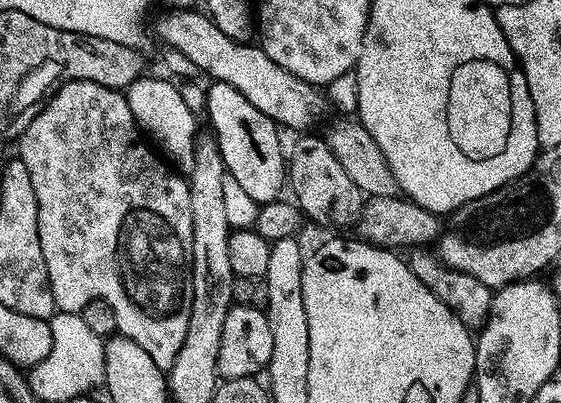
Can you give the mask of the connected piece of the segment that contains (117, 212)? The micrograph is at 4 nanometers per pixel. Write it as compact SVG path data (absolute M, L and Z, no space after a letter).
M67 81L60 86L30 123L30 127L26 127L26 131L20 134L18 144L18 160L26 163L30 185L34 187L34 199L38 203L38 243L42 243L42 259L46 259L48 282L57 310L61 313L79 313L82 307L86 307L86 303L90 303L90 299L106 299L106 303L110 303L110 311L114 311L119 336L134 339L134 343L138 343L138 347L142 347L142 351L146 351L146 355L150 355L150 359L154 359L160 369L171 369L182 347L182 339L186 339L186 327L190 327L192 220L187 180L167 160L160 161L161 154L149 144L140 126L136 124L127 96L121 90L102 87L102 83L93 81Z

